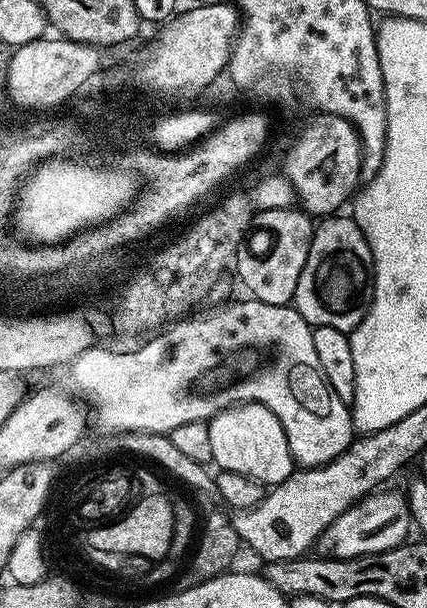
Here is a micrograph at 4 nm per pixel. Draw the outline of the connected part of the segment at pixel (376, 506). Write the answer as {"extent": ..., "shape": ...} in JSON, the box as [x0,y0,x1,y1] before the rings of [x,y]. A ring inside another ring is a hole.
{"extent":[315,489,411,558],"shape":[[[387,489],[366,495],[343,512],[322,532],[315,545],[316,549],[327,558],[353,558],[387,552],[404,543],[410,537],[409,530],[411,534],[409,504],[404,493],[396,494]]]}

